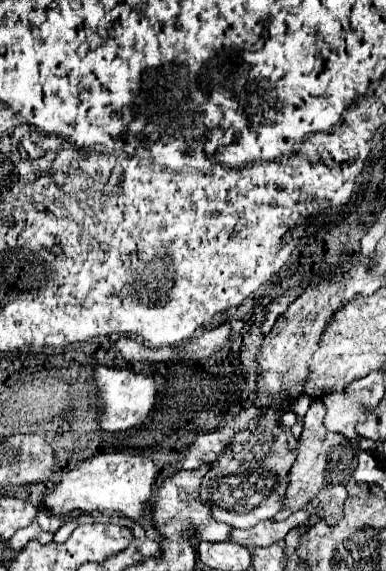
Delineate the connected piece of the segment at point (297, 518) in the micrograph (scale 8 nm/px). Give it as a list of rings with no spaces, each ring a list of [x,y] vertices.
[[[294,512],[290,518],[282,520],[282,522],[258,522],[256,526],[248,528],[248,530],[232,530],[232,540],[242,544],[244,548],[260,548],[260,546],[270,546],[274,542],[280,542],[286,538],[286,534],[292,528],[298,528],[306,524],[306,512]]]

